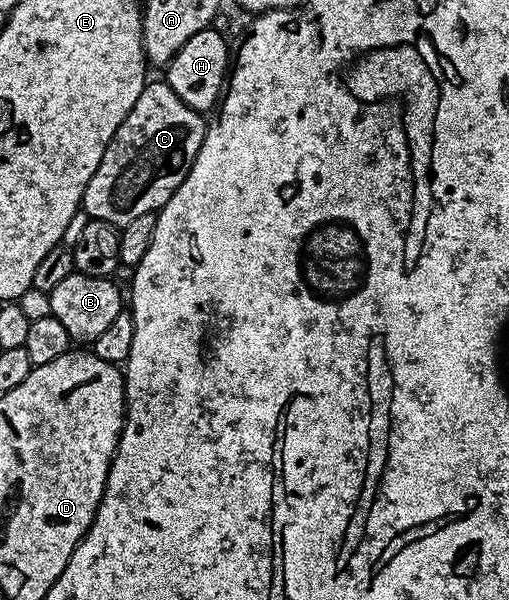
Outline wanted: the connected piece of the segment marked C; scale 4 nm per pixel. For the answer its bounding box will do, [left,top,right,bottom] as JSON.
[81,82,207,226]

